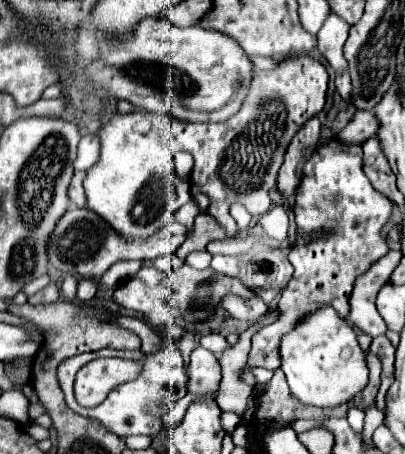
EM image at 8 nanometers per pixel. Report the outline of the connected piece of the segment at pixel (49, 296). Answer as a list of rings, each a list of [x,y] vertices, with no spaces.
[[[48,283],[36,295],[28,297],[28,303],[32,303],[32,305],[38,305],[38,303],[54,303],[58,297],[60,297],[60,289],[54,283]]]

